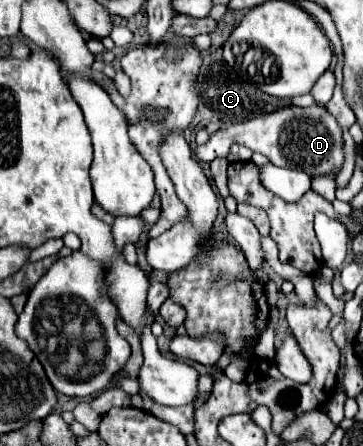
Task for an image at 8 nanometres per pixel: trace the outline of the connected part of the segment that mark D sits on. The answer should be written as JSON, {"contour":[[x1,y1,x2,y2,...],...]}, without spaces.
{"contour":[[285,106,275,112,257,114,255,118,245,120,245,124,225,122,223,128,213,132,209,140,199,150,195,150,195,158,201,160,201,164,209,164,217,156,227,156,233,144,241,144,255,152,261,152,275,166,291,168,291,170,299,168,301,172,307,172,311,178,321,174,337,176,343,166,341,126,325,106,309,106,309,108]]}

